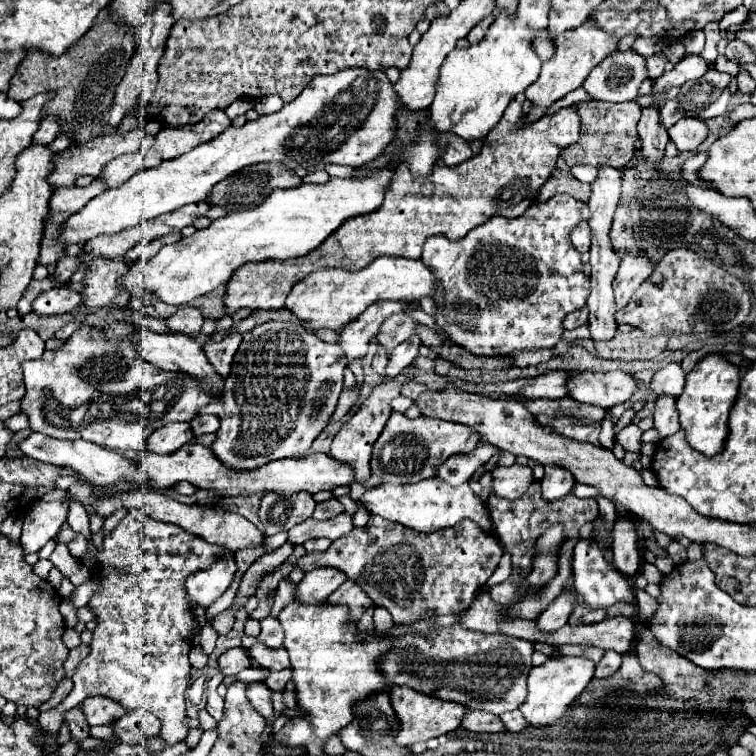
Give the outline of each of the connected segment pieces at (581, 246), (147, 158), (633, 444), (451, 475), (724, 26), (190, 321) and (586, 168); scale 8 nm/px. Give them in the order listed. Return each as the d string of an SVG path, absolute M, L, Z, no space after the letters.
M581 221L573 231L571 231L571 243L575 245L575 249L579 249L579 253L589 251L589 225L585 221Z
M139 149L135 153L129 153L129 155L123 155L123 157L115 159L115 161L109 161L103 167L103 171L99 173L97 179L103 181L107 185L107 189L115 189L115 187L123 185L137 171L155 167L159 163L161 163L161 159L159 159L159 155L155 151Z
M627 425L615 435L615 441L625 449L625 451L639 451L641 449L641 429L637 425Z
M481 445L477 447L473 453L469 455L461 455L461 457L449 457L447 461L443 461L443 465L439 465L439 471L435 473L441 481L449 483L449 485L461 485L467 483L473 473L485 465L493 455L497 453L497 449L493 445Z
M740 5L720 20L719 28L721 30L727 30L732 25L740 25L747 19L748 15L749 10L745 6Z
M181 307L175 315L167 319L167 327L173 333L183 333L195 337L203 325L203 317L195 307Z
M577 165L577 167L571 167L571 173L573 173L573 177L579 179L581 183L591 183L591 181L595 181L597 167L591 167L591 165Z

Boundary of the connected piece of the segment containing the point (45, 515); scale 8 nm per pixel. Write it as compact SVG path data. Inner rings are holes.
M35 501L29 505L23 533L21 533L21 547L25 553L37 553L51 537L55 537L65 523L67 507L61 501Z

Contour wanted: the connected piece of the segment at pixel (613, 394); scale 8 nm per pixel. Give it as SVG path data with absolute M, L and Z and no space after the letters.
M589 369L567 371L567 393L579 403L611 409L617 403L625 403L637 391L635 379L627 373L595 373Z

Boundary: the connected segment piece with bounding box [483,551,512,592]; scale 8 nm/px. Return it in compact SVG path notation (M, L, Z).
M504 551L504 554L497 569L495 570L495 573L493 573L493 575L488 579L483 589L483 592L488 592L492 586L508 579L511 574L511 571L511 555L507 551Z

